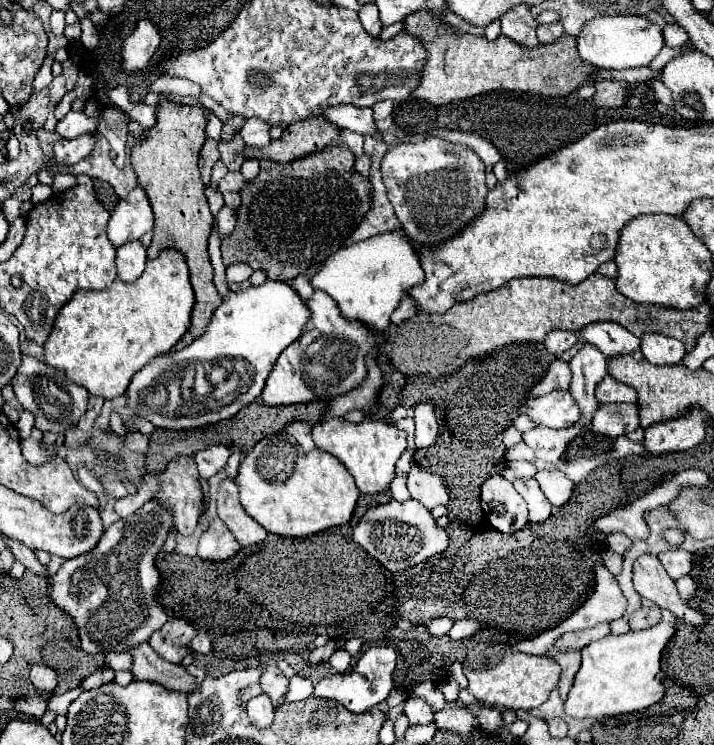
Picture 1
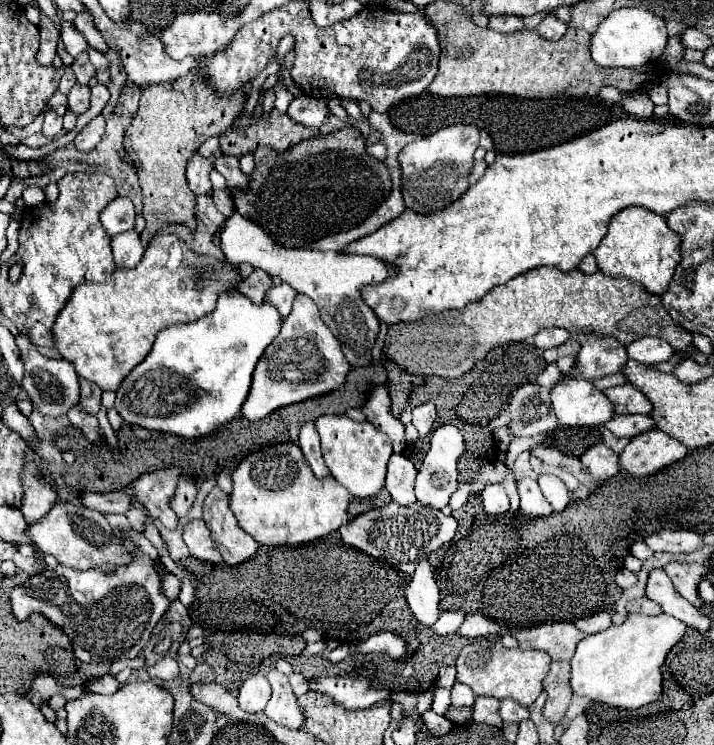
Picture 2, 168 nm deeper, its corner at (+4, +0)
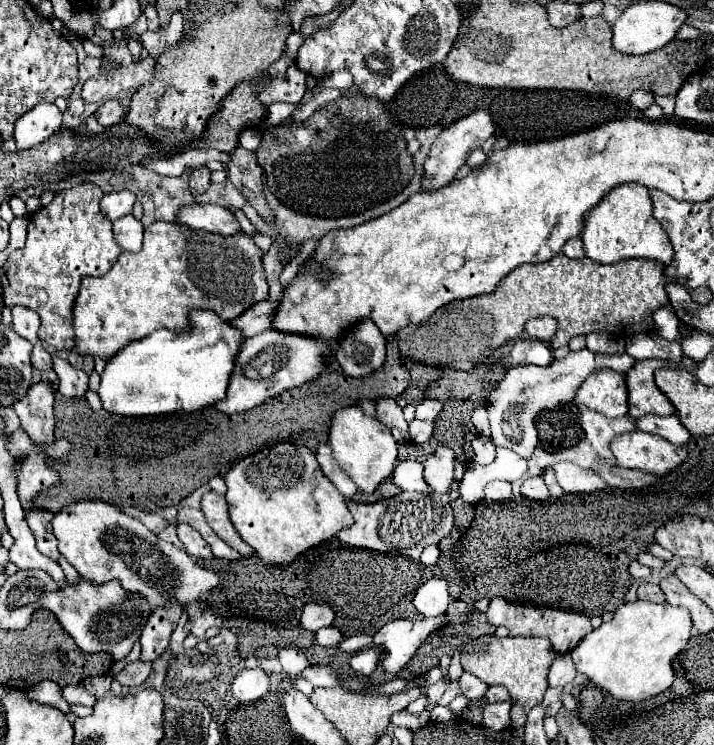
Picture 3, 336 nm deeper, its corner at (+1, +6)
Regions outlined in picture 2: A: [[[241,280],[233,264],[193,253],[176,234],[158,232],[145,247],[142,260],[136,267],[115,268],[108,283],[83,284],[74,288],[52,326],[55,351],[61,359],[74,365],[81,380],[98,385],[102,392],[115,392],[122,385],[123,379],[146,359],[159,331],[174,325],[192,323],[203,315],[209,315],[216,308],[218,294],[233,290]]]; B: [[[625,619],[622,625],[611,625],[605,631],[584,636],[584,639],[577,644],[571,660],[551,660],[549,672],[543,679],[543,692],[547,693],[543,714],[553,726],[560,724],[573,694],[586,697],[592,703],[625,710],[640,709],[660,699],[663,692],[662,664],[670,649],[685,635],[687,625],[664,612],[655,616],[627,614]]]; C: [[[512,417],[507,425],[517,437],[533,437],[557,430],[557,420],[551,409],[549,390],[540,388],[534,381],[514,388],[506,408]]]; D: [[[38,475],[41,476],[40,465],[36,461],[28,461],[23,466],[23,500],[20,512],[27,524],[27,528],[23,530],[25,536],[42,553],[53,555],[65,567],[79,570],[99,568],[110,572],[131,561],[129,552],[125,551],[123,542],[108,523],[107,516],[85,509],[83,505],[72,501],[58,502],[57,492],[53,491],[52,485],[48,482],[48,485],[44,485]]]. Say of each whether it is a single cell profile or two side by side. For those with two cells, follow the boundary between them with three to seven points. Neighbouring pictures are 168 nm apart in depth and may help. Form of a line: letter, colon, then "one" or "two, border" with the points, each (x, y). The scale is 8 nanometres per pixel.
A: one
B: two, border (570, 660), (569, 687), (573, 693)
C: one
D: two, border (57, 501), (45, 515), (27, 524)

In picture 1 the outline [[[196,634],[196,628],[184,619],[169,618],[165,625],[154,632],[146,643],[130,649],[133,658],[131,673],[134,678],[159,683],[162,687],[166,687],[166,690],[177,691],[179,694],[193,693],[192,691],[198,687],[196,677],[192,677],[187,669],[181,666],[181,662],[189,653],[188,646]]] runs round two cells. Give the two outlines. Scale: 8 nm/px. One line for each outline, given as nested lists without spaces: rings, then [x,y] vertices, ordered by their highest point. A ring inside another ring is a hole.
[[[169,618],[160,630],[151,635],[147,643],[167,663],[181,664],[196,634],[196,628],[184,619]]]
[[[141,643],[130,649],[133,658],[131,670],[134,678],[159,683],[166,690],[179,694],[193,693],[197,689],[196,677],[192,677],[181,664],[167,663],[159,657],[149,643]]]

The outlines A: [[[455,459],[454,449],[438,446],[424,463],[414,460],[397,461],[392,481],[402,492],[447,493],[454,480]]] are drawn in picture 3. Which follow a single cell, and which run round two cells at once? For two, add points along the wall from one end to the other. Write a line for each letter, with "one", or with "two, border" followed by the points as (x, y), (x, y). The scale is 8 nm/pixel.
A: two, border (423, 463), (423, 477), (431, 490)

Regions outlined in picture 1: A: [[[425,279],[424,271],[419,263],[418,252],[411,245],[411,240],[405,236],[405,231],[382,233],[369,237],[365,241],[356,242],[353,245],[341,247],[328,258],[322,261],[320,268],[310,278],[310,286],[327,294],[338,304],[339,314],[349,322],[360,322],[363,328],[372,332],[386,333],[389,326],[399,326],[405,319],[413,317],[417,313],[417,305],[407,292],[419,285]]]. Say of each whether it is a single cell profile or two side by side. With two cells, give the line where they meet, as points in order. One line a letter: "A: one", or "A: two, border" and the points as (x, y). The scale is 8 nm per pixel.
A: two, border (406, 296), (400, 300), (391, 312), (389, 316), (389, 323), (391, 325)

